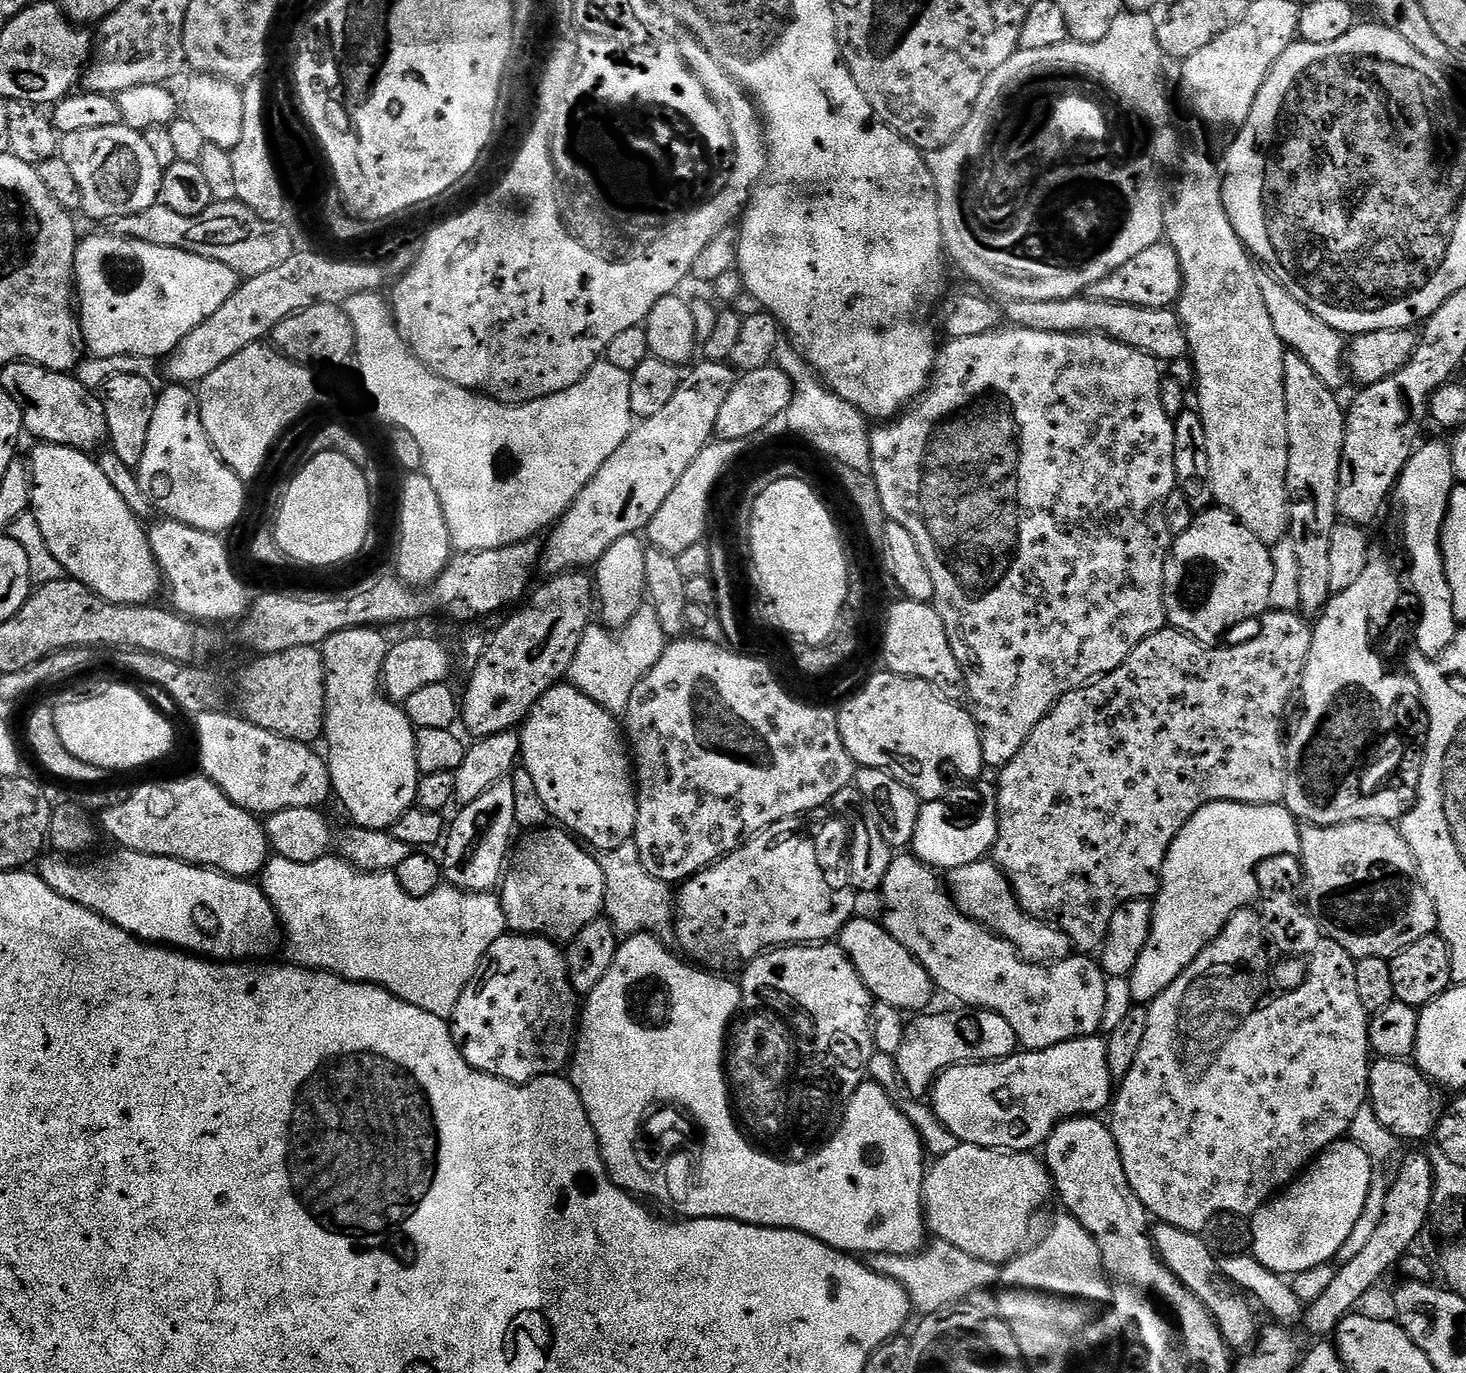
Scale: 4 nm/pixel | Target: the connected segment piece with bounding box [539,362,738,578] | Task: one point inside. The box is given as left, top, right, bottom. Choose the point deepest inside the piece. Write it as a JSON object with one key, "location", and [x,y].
{"location":[619,501]}

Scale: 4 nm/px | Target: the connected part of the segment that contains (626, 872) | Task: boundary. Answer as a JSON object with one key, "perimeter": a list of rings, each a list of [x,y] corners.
{"perimeter":[[[635,842],[618,846],[618,850],[599,853],[596,861],[598,866],[602,866],[606,919],[615,926],[617,933],[624,938],[641,934],[657,936],[662,943],[675,945],[673,885],[654,878],[654,874],[644,869]]]}

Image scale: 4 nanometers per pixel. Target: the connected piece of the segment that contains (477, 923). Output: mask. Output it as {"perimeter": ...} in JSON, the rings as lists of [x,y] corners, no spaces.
{"perimeter":[[[336,854],[318,862],[295,864],[279,858],[269,859],[262,873],[266,898],[280,915],[291,963],[301,968],[330,972],[353,984],[373,984],[385,988],[402,1002],[448,1020],[456,1012],[462,990],[476,978],[476,971],[490,946],[505,935],[508,923],[499,895],[492,892],[464,892],[441,886],[426,898],[414,898],[398,886],[395,871],[364,872]]]}

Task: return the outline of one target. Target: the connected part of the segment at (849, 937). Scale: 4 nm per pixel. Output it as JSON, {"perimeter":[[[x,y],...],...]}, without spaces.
{"perimeter":[[[849,920],[840,932],[838,943],[840,949],[852,960],[854,970],[858,970],[858,978],[872,995],[873,1001],[892,1006],[901,1014],[920,1014],[929,1007],[934,993],[934,985],[930,974],[916,961],[916,956],[898,942],[884,929],[883,923],[872,920]]]}

